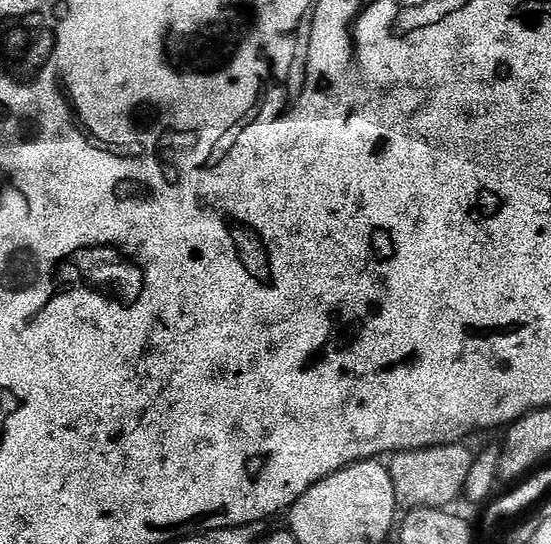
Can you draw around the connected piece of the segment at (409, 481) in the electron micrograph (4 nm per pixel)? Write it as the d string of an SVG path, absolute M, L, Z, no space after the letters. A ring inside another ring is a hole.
M457 442L447 446L433 446L393 455L389 459L388 469L392 476L392 488L396 488L396 500L399 507L406 510L420 508L440 510L453 507L453 502L463 497L468 472L472 472L474 456L473 449L469 450L466 444Z

